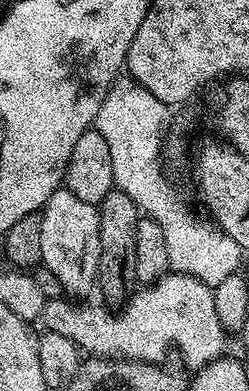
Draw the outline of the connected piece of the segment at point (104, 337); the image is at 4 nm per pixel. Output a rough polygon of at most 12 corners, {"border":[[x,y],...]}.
{"border":[[167,273],[121,309],[46,299],[94,357],[197,369],[227,354],[213,290]]}

